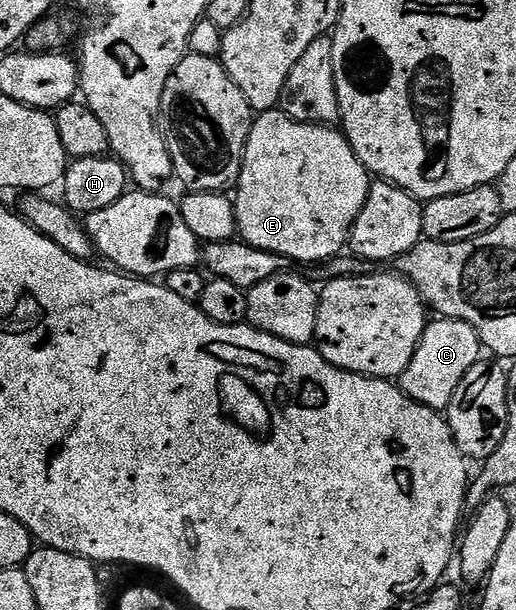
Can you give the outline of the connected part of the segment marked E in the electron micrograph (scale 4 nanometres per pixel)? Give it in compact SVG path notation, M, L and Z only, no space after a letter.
M280 110L260 113L254 119L249 131L247 146L245 147L245 161L241 167L241 176L237 179L235 185L235 193L237 192L237 196L235 195L237 231L240 239L259 250L267 250L268 252L279 254L289 262L298 260L301 264L317 264L320 260L332 261L334 258L342 255L343 249L349 243L349 231L353 228L355 218L359 218L359 210L363 210L363 202L367 202L370 183L371 174L363 166L363 162L359 162L359 158L355 154L353 147L349 145L349 140L345 137L344 131L324 124L301 124L297 120L292 120L287 113Z

